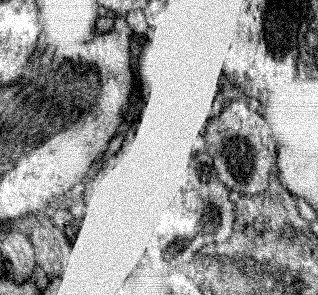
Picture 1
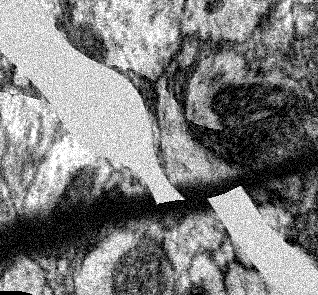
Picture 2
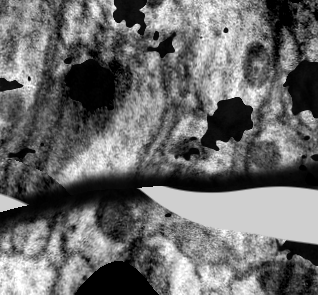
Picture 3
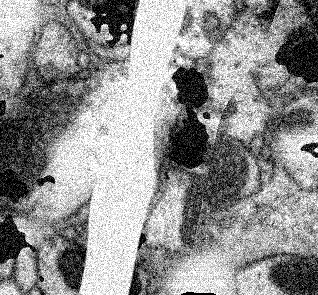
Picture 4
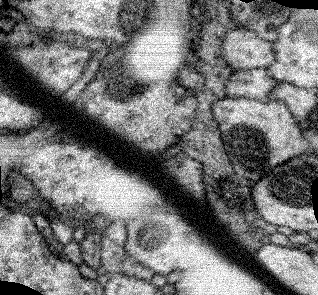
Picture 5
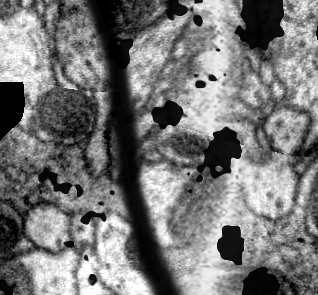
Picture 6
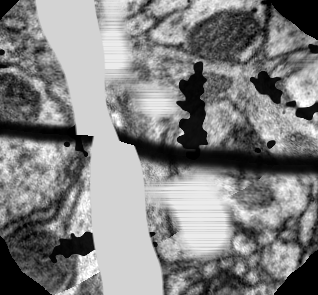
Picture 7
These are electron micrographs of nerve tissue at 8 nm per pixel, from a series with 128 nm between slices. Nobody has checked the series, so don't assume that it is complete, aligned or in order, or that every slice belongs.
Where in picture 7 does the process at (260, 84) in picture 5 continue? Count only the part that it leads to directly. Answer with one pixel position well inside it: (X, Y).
(139, 25)

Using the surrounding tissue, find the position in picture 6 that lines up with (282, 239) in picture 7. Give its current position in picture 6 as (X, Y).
(272, 140)

